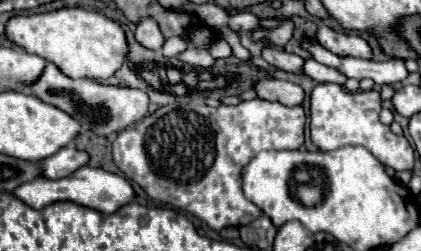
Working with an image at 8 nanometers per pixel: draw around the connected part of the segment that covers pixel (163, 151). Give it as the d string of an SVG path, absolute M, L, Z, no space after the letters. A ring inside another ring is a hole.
M261 98L247 100L247 102L241 102L241 104L237 104L237 106L219 106L219 108L211 108L211 106L207 106L207 104L197 104L197 106L191 106L191 108L181 108L181 106L169 106L169 104L167 104L167 106L159 108L159 110L155 110L153 114L145 116L143 120L139 120L137 124L125 128L125 130L117 136L117 140L113 142L113 162L117 164L117 168L119 168L131 182L139 184L139 186L147 192L149 198L153 198L153 200L157 200L157 202L171 204L171 206L181 208L181 210L185 210L185 212L191 212L195 218L207 222L207 226L209 226L211 230L217 230L217 232L219 232L219 230L223 230L223 228L227 228L227 226L247 226L247 224L251 224L255 218L259 218L261 210L259 210L253 202L245 200L245 196L243 196L243 190L241 190L241 168L243 168L249 160L253 160L253 156L257 156L257 154L263 152L263 150L297 150L297 148L301 148L301 146L303 146L303 126L305 126L305 123L306 114L303 112L301 106L289 108L289 106L283 106L283 104L279 104L279 102L269 102L269 100L261 100Z

